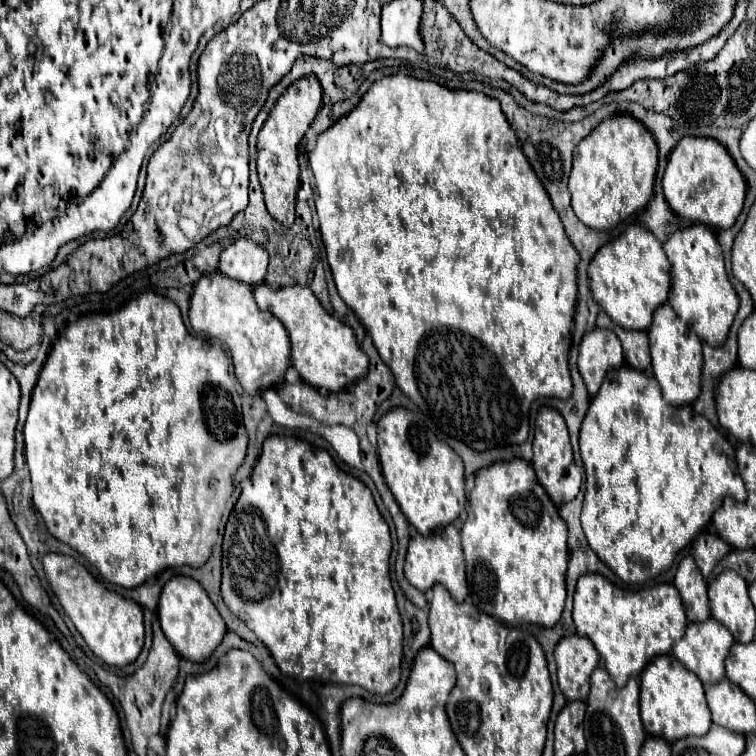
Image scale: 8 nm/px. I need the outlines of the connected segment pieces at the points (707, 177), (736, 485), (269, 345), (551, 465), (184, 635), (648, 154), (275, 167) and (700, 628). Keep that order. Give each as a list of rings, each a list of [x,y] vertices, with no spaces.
[[[683,137],[669,155],[663,175],[663,191],[675,215],[715,225],[715,229],[729,229],[743,209],[747,185],[735,161],[719,141],[711,137]]]
[[[627,365],[611,369],[603,379],[581,423],[579,447],[587,477],[581,511],[583,531],[599,559],[627,583],[641,583],[667,571],[675,555],[707,527],[713,511],[721,507],[725,497],[737,501],[745,501],[747,497],[743,479],[735,469],[733,445],[689,405],[667,405],[655,377]]]
[[[219,271],[203,275],[191,295],[189,321],[197,333],[221,339],[233,357],[233,367],[239,383],[247,393],[255,393],[263,387],[279,385],[285,381],[285,369],[289,367],[289,339],[287,331],[267,311],[261,311],[253,299],[249,285],[239,283]]]
[[[543,407],[537,417],[535,417],[535,439],[533,439],[533,469],[539,479],[539,483],[547,489],[549,497],[553,499],[555,505],[567,503],[575,499],[581,487],[581,471],[573,463],[573,451],[571,451],[571,441],[569,441],[569,431],[565,425],[565,419],[557,409]]]
[[[177,575],[167,581],[159,597],[157,615],[159,615],[159,623],[165,637],[171,641],[175,651],[189,661],[205,661],[221,643],[227,631],[225,621],[221,619],[211,599],[207,597],[205,589],[195,579],[185,575]]]
[[[631,115],[603,119],[575,149],[569,177],[571,207],[591,229],[613,229],[619,221],[643,209],[653,195],[657,171],[657,145],[649,129]]]
[[[301,77],[293,85],[289,85],[279,101],[275,103],[275,109],[271,109],[267,121],[263,123],[263,129],[257,137],[257,169],[259,169],[259,181],[265,195],[265,205],[271,217],[285,227],[289,227],[295,219],[295,195],[299,187],[299,165],[297,165],[297,145],[305,131],[309,129],[311,121],[315,119],[319,107],[321,107],[321,85],[317,77]]]
[[[709,617],[707,621],[700,623],[687,620],[687,627],[685,627],[683,637],[679,637],[679,639],[671,645],[669,653],[665,653],[665,655],[677,657],[691,673],[695,673],[695,675],[701,679],[703,685],[711,685],[711,683],[717,683],[717,681],[723,679],[723,673],[725,673],[723,661],[725,661],[731,645],[733,645],[733,635],[729,633],[729,629],[725,629],[725,627],[723,627],[719,621],[715,621],[713,617]]]

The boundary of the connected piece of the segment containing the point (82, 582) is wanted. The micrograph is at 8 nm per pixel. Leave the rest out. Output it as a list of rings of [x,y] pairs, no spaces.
[[[59,553],[43,555],[43,569],[49,587],[57,595],[65,615],[73,621],[89,649],[103,659],[107,665],[129,665],[137,659],[143,647],[145,629],[143,629],[143,609],[123,595],[109,591],[99,583],[79,561]]]

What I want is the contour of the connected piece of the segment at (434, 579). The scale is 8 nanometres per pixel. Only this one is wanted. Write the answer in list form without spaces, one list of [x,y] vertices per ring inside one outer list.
[[[445,525],[441,527],[441,531],[435,531],[429,537],[415,535],[407,549],[405,577],[419,591],[429,591],[435,583],[441,583],[451,593],[451,597],[461,603],[467,595],[467,581],[465,581],[465,557],[461,549],[459,529],[455,525]]]

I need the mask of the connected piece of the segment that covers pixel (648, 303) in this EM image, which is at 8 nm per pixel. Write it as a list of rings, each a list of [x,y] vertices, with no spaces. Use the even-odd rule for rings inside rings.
[[[629,225],[623,235],[603,245],[587,269],[589,291],[593,301],[623,329],[647,331],[653,311],[669,295],[669,263],[657,237],[643,225]]]

